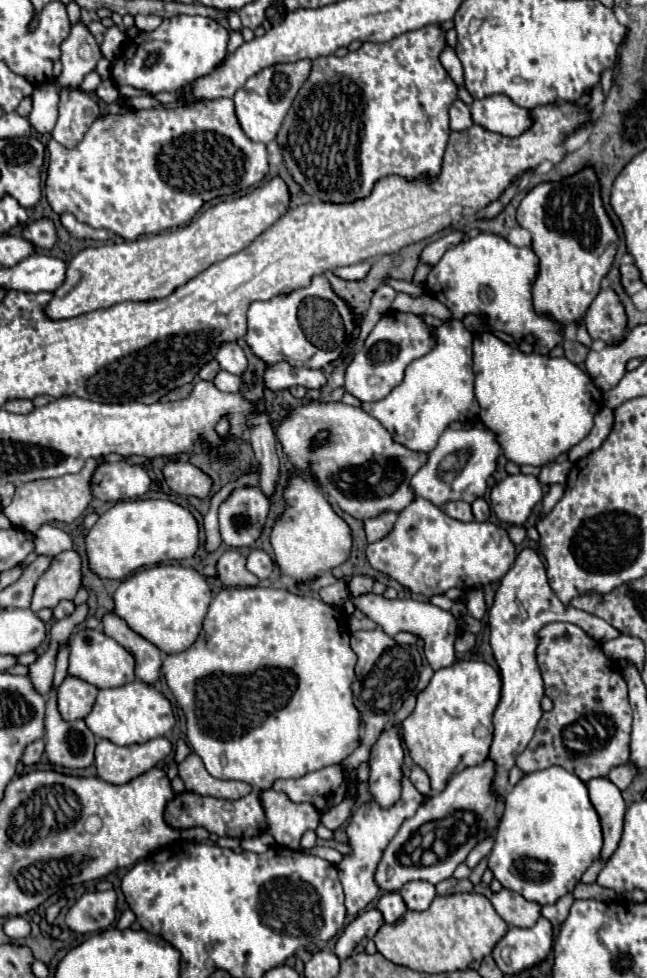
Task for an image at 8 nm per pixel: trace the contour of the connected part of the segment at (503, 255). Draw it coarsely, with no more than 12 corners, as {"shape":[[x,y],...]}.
{"shape":[[496,234],[450,248],[426,288],[452,318],[534,334],[548,354],[564,328],[536,314],[532,248]]}

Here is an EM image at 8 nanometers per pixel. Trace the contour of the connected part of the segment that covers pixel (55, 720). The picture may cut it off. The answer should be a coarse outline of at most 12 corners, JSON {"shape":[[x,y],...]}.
{"shape":[[68,648],[56,658],[46,694],[46,754],[52,764],[86,768],[96,736],[84,720],[58,712],[56,690],[68,676]]}

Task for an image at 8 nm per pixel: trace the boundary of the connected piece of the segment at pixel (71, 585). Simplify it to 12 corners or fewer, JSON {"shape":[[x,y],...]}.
{"shape":[[76,550],[54,556],[36,584],[32,610],[74,600],[82,586]]}

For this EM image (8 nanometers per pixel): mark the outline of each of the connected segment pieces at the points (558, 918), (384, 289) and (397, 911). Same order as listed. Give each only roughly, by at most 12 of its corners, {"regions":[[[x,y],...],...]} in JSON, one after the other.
{"regions":[[[566,894],[552,906],[543,906],[541,915],[552,924],[562,924],[574,902]],[[380,286],[362,318],[360,342],[386,312],[390,312],[396,290]],[[388,892],[378,900],[386,924],[408,912],[400,892]]]}

